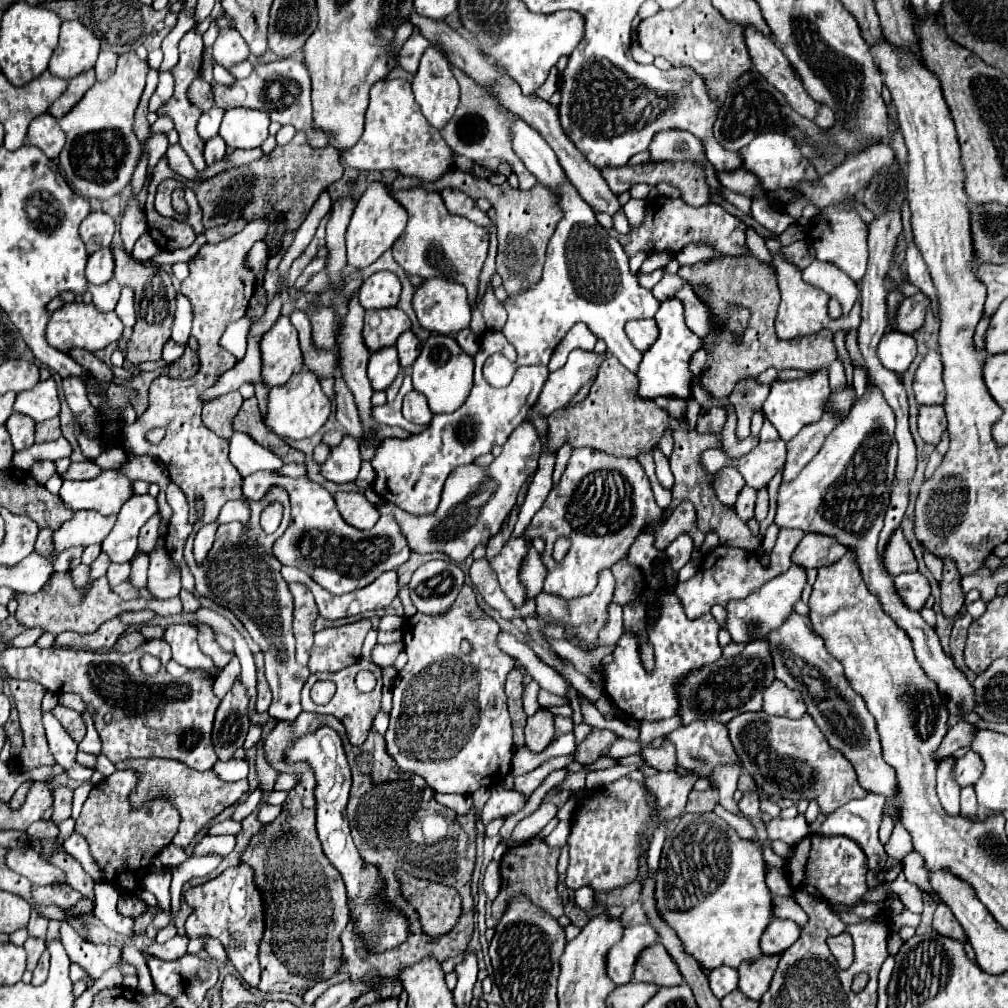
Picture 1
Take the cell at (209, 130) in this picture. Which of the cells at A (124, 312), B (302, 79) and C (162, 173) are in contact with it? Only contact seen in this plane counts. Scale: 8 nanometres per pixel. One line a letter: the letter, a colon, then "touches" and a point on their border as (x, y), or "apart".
A: apart
B: touches (220, 107)
C: apart

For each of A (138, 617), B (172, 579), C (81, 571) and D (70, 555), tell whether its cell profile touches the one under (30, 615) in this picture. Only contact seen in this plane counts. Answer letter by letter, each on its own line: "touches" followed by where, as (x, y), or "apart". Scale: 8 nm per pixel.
A: touches (138, 610)
B: touches (166, 599)
C: touches (74, 583)
D: touches (62, 571)

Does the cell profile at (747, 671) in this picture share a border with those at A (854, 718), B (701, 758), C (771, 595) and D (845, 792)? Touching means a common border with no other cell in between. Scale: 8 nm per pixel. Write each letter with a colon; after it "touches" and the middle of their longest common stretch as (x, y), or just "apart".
A: touches (772, 658)
B: touches (704, 719)
C: touches (755, 639)
D: touches (743, 712)

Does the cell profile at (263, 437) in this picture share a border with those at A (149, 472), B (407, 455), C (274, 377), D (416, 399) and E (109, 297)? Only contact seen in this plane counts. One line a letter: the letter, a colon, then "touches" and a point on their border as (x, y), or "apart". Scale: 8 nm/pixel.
A: apart
B: apart
C: apart
D: apart
E: apart

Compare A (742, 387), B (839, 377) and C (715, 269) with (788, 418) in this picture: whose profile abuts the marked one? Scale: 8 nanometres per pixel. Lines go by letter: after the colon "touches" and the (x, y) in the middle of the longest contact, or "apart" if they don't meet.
A: touches (766, 397)
B: touches (828, 380)
C: touches (818, 369)

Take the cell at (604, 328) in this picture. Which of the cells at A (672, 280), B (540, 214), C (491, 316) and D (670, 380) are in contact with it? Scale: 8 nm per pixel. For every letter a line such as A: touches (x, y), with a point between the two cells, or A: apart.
A: touches (654, 296)
B: touches (549, 238)
C: touches (506, 317)
D: touches (640, 363)

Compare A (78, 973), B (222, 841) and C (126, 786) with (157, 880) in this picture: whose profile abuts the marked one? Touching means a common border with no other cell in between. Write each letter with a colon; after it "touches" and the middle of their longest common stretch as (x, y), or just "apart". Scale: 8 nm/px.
A: apart
B: apart
C: touches (143, 877)

